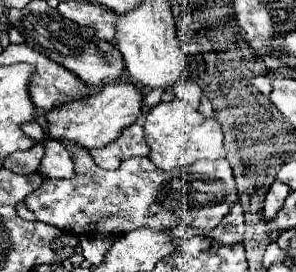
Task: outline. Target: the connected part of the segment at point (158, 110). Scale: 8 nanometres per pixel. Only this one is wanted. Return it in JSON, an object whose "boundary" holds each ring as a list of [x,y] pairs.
{"boundary":[[[181,99],[169,103],[157,103],[145,117],[143,129],[151,147],[149,159],[163,171],[173,171],[185,165],[191,165],[199,159],[221,159],[225,157],[223,149],[223,131],[215,119],[205,119],[199,111],[189,107]]]}

